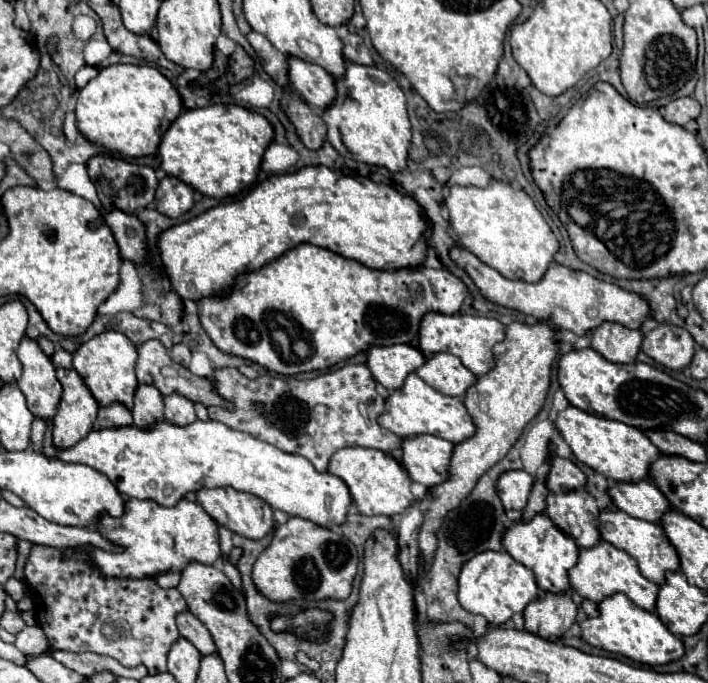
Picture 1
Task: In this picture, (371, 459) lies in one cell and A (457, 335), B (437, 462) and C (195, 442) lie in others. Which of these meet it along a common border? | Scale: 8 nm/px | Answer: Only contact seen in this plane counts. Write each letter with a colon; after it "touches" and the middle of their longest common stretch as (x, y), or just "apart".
A: apart
B: touches (407, 473)
C: touches (345, 485)

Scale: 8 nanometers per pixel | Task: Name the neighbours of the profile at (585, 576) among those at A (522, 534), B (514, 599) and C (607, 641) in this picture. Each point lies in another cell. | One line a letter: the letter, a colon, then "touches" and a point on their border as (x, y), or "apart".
A: touches (571, 568)
B: apart
C: touches (629, 600)

